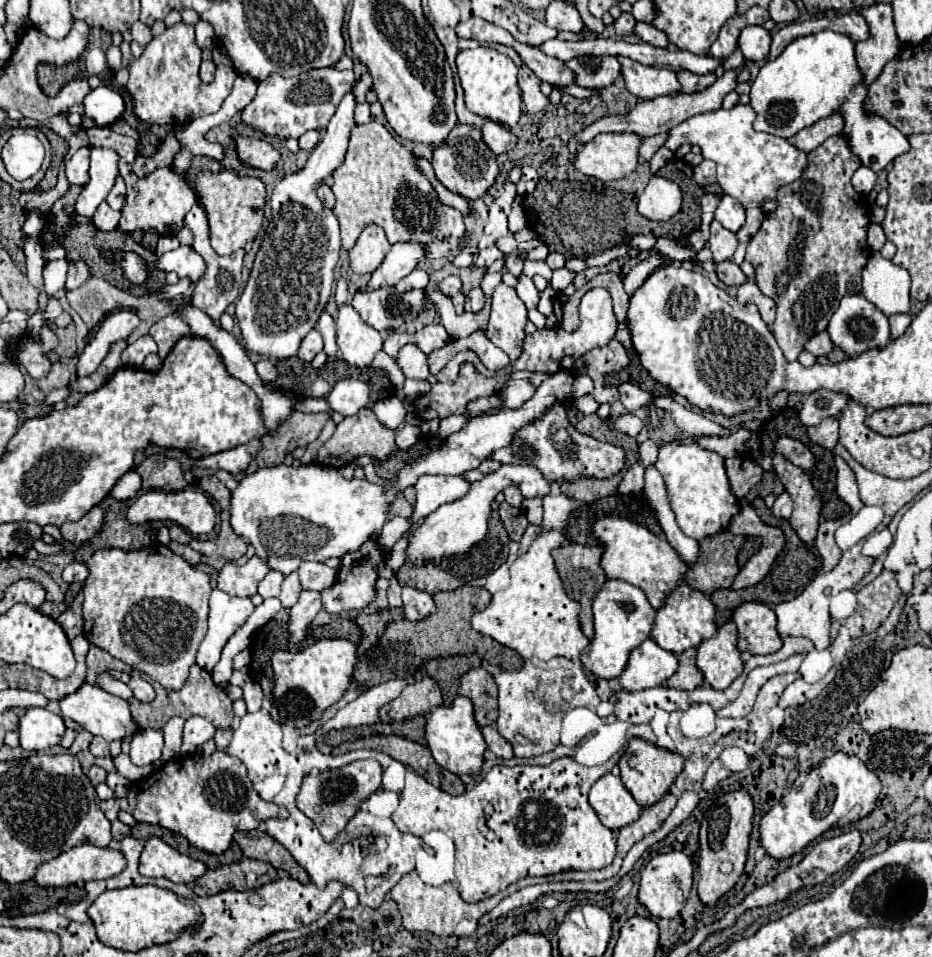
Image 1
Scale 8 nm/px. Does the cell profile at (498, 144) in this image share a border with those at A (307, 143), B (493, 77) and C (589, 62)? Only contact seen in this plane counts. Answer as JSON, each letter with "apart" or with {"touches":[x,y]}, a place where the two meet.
{"A":"apart","B":{"touches":[498,123]},"C":"apart"}

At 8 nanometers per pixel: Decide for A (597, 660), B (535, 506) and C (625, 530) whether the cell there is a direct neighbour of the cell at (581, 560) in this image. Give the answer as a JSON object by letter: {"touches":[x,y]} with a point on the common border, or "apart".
{"A":{"touches":[591,608]},"B":"apart","C":{"touches":[599,561]}}

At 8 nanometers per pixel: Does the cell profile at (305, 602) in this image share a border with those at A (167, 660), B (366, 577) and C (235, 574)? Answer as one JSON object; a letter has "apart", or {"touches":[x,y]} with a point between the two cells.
{"A":"apart","B":{"touches":[321,599]},"C":"apart"}

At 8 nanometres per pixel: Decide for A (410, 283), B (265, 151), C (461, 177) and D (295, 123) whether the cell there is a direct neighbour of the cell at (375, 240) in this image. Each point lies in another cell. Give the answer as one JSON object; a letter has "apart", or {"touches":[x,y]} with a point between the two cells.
{"A":"apart","B":"apart","C":"apart","D":"apart"}

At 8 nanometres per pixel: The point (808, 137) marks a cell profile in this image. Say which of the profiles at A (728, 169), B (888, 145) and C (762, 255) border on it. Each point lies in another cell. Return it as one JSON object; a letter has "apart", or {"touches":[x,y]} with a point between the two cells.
{"A":{"touches":[796,147]},"B":{"touches":[819,121]},"C":{"touches":[824,141]}}

